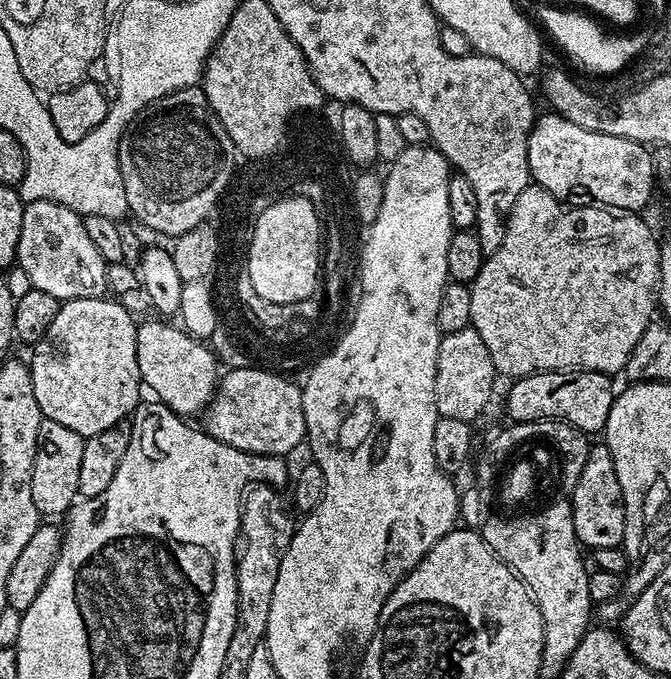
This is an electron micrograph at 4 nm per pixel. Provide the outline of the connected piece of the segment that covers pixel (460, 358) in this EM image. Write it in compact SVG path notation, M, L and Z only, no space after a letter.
M469 326L462 330L441 335L438 346L438 370L434 382L437 417L458 418L476 422L484 407L492 400L492 387L498 381L498 373L486 350L486 342Z

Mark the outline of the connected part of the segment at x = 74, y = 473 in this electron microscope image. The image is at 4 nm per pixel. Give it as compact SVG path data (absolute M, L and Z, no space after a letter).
M41 419L38 426L38 442L34 454L34 466L30 474L30 498L34 498L34 506L41 517L63 517L77 503L80 491L78 490L78 473L82 463L82 446L84 437L79 436L67 426L59 422Z

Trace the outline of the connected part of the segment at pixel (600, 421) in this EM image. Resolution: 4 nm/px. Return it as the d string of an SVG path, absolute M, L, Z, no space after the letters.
M565 370L563 372L535 372L529 376L522 376L511 381L512 389L508 392L508 420L515 423L534 423L536 420L558 420L562 423L568 423L569 426L577 428L580 432L585 434L603 433L606 426L606 418L610 418L610 406L616 401L617 393L612 392L613 377L607 372L582 372L579 370Z

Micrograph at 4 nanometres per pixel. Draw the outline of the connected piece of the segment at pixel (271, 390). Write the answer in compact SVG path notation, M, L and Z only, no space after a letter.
M233 368L227 369L228 373L219 377L216 385L216 394L208 407L202 413L203 431L213 436L218 442L226 446L234 446L243 452L250 452L253 456L278 456L287 457L287 452L295 450L299 444L306 440L306 414L302 410L302 388L295 384L287 375L262 368Z

